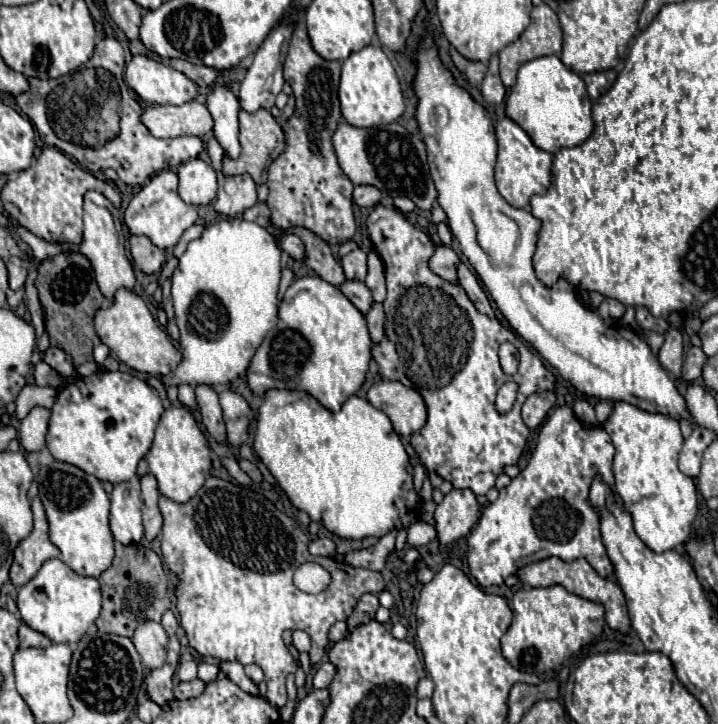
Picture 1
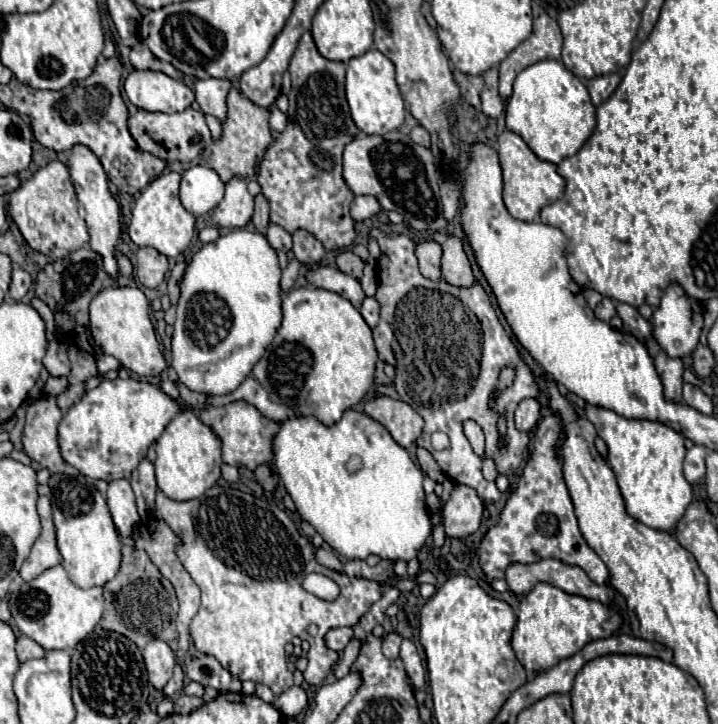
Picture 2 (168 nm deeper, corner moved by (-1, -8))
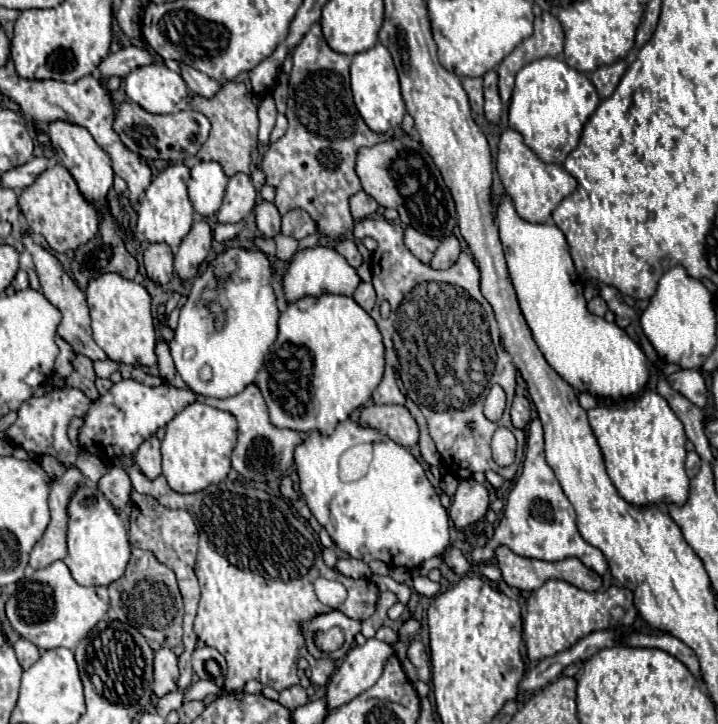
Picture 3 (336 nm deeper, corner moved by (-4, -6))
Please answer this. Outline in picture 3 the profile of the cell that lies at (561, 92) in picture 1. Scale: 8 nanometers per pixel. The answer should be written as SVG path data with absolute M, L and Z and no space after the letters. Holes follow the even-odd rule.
M540 58L526 64L516 74L516 86L510 104L510 128L520 132L524 142L542 162L564 164L566 156L576 150L588 118L600 104L598 92L586 74L570 68L558 58Z

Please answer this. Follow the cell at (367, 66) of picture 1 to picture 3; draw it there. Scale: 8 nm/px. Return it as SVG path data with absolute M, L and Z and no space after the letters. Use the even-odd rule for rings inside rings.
M378 42L374 48L356 54L350 64L350 76L352 76L354 104L360 116L364 118L366 126L378 134L398 128L406 114L406 106L400 96L400 82L398 82L398 74L396 74L390 52Z

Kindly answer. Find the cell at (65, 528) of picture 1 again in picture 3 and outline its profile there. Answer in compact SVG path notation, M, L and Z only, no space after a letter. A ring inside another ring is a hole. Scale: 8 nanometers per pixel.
M94 484L78 486L68 502L68 556L64 558L72 578L80 586L108 586L124 574L128 558L128 530L112 504Z

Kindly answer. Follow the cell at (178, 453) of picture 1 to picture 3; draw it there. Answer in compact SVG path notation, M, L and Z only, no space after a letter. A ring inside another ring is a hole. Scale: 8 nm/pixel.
M202 402L186 406L168 422L162 440L162 476L170 488L180 494L200 492L210 484L226 480L230 472L230 454L236 444L236 418L228 412L210 408Z

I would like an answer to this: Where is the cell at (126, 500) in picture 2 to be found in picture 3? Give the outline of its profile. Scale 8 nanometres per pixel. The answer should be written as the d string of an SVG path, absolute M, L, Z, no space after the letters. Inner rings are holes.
M112 466L98 482L100 492L108 498L108 502L114 506L114 510L124 510L126 504L130 502L130 492L132 492L132 482L126 474L124 468Z

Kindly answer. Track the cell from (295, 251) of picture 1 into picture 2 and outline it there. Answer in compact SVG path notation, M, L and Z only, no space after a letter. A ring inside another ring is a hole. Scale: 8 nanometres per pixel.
M269 222L267 232L265 232L265 238L267 238L267 242L269 242L275 250L281 250L281 252L291 250L291 234L285 232L279 224Z

